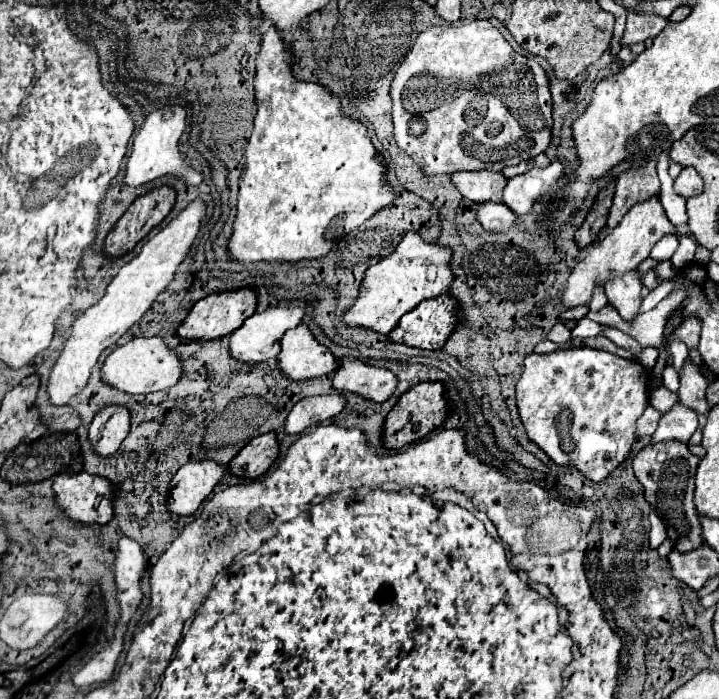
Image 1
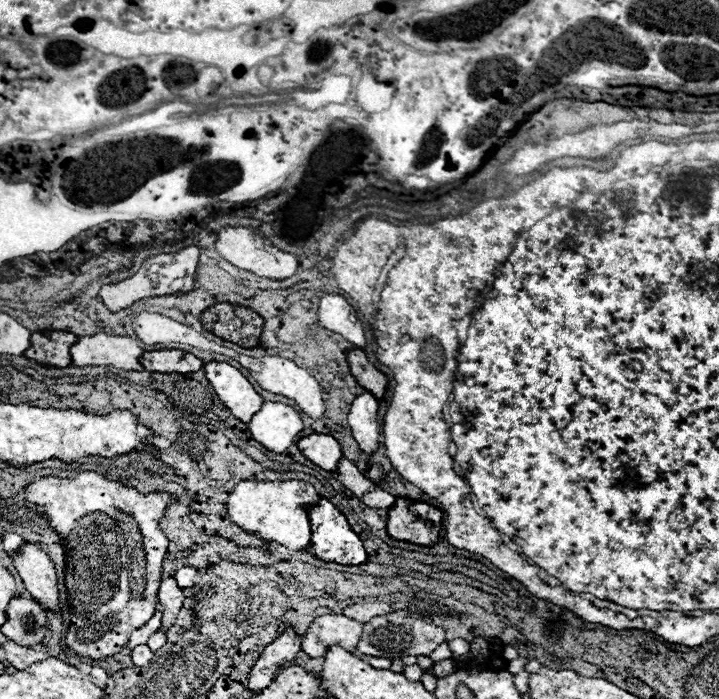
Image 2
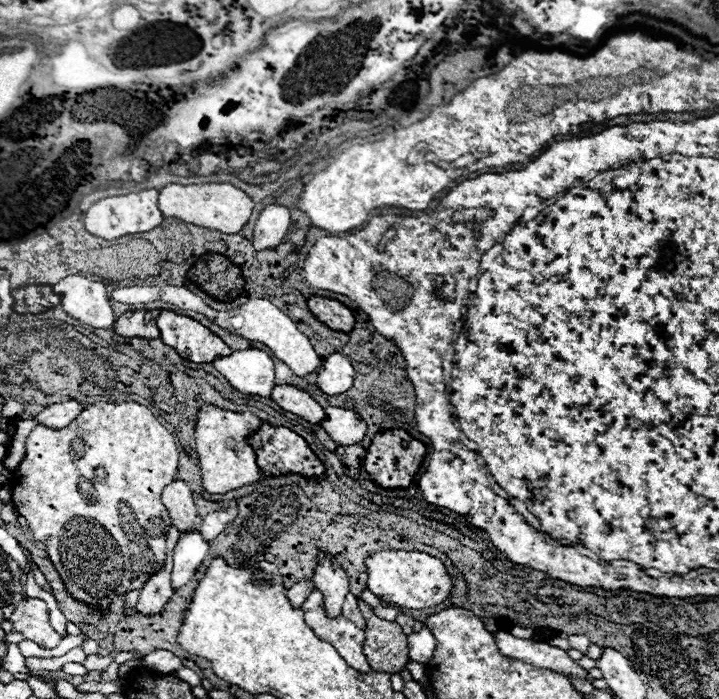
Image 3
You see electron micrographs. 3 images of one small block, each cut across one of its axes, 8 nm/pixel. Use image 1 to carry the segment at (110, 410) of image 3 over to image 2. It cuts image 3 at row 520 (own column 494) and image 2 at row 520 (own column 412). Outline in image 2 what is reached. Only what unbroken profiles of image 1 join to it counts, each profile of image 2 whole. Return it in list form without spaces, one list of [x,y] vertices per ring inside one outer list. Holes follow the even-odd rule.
[[[82,470],[72,478],[42,476],[26,486],[24,498],[44,510],[48,526],[60,534],[64,548],[68,548],[64,588],[70,606],[70,626],[64,636],[66,646],[78,656],[92,660],[104,660],[122,652],[130,640],[130,634],[144,626],[158,608],[162,560],[168,548],[168,538],[160,528],[160,518],[164,516],[166,506],[172,504],[178,496],[172,492],[140,494],[120,480],[106,478],[102,472]]]

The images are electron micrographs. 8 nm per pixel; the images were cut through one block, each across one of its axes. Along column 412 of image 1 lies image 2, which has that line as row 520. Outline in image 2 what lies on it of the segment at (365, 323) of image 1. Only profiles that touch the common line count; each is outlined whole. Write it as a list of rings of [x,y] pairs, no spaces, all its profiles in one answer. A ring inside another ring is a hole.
[[[242,480],[230,492],[226,508],[230,520],[246,532],[258,534],[262,540],[274,540],[290,550],[306,550],[310,548],[310,522],[304,506],[316,504],[318,500],[320,496],[316,494],[314,486],[304,480]]]

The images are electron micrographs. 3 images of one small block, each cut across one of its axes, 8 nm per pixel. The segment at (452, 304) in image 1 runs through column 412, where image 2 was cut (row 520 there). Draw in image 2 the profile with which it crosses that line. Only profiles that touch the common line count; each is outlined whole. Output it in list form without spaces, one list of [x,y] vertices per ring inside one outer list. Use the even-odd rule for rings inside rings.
[[[326,498],[308,506],[310,518],[310,544],[312,552],[326,562],[336,564],[364,564],[368,560],[366,550],[352,532],[346,516]]]

